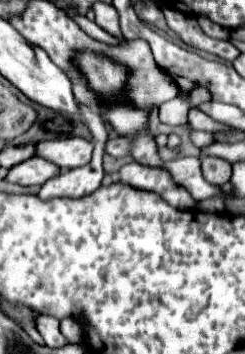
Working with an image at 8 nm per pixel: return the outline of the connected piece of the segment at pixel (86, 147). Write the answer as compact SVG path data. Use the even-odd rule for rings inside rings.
M57 137L37 143L37 155L59 165L63 171L73 167L83 167L91 161L93 143L81 137Z

